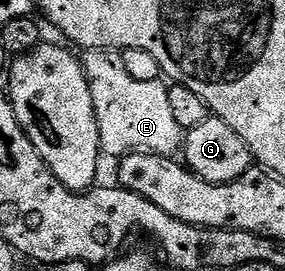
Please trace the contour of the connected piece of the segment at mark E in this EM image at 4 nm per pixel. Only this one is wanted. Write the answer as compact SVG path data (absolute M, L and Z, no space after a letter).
M89 49L82 62L97 116L100 148L107 156L119 159L130 153L157 153L172 157L181 152L186 131L174 119L163 80L142 83L134 79L126 73L123 56L111 49Z

